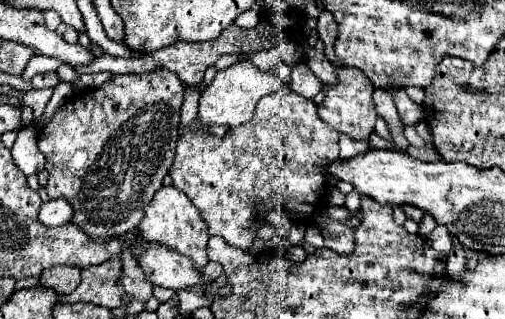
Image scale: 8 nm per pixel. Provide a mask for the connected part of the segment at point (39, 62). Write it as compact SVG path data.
M33 55L31 59L29 59L29 63L25 65L25 69L23 69L23 73L21 73L21 77L23 79L31 79L31 77L35 77L37 73L47 73L47 71L57 71L57 67L61 65L61 61L59 59L53 59L53 57L39 57L39 55Z

